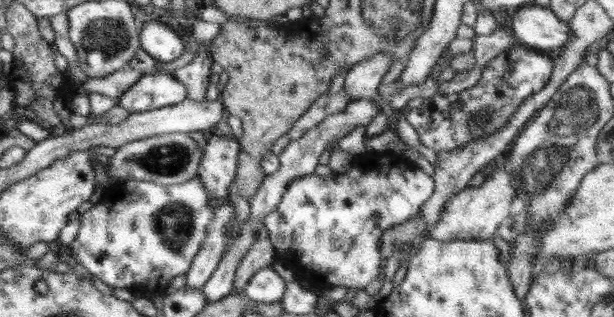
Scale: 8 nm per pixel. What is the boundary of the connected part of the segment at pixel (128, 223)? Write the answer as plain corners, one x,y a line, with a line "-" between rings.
198,175
173,185
133,179
125,184
125,193
119,196
106,195
80,216
77,237
69,246
71,257
75,257
79,265
87,269
87,273
95,275
111,288
124,290
145,286
162,293
175,277
186,274
190,269
193,258
207,237
208,225
216,208
209,206
211,197

